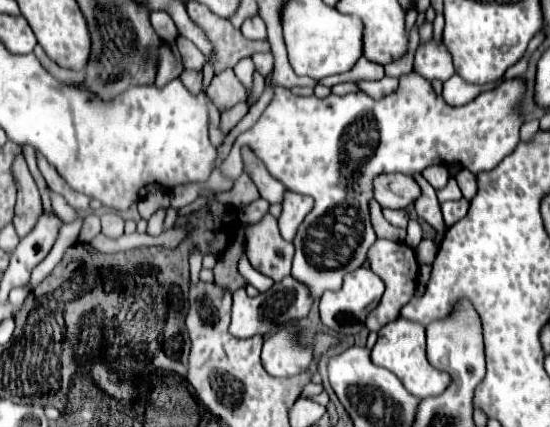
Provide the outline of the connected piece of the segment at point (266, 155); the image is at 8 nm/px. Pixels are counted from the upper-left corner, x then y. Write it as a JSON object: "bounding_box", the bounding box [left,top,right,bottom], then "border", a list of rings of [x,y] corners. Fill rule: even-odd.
{"bounding_box":[228,72,526,300],"border":[[[416,72],[402,74],[398,80],[398,92],[384,96],[382,100],[374,100],[364,92],[346,96],[330,94],[326,98],[304,98],[294,96],[288,88],[274,86],[274,96],[270,104],[266,106],[258,122],[236,138],[234,148],[228,156],[230,164],[234,164],[234,160],[238,158],[236,148],[250,146],[254,154],[264,162],[268,172],[288,190],[314,198],[314,210],[304,218],[300,230],[296,232],[296,238],[292,240],[296,248],[292,276],[310,288],[314,300],[318,300],[326,290],[340,288],[344,274],[364,264],[366,252],[376,240],[368,212],[368,200],[372,198],[372,178],[376,174],[384,172],[414,176],[432,164],[458,164],[472,174],[478,174],[498,166],[498,162],[502,162],[502,158],[510,154],[520,142],[518,130],[524,122],[520,114],[520,100],[526,94],[524,78],[504,80],[496,88],[480,92],[472,102],[464,106],[446,104],[444,98],[432,90],[430,82]]]}

